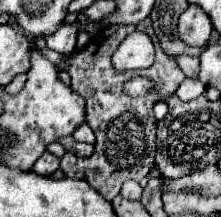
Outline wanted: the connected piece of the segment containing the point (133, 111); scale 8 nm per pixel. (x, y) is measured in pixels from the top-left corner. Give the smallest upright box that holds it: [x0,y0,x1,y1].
[60,17,186,201]

